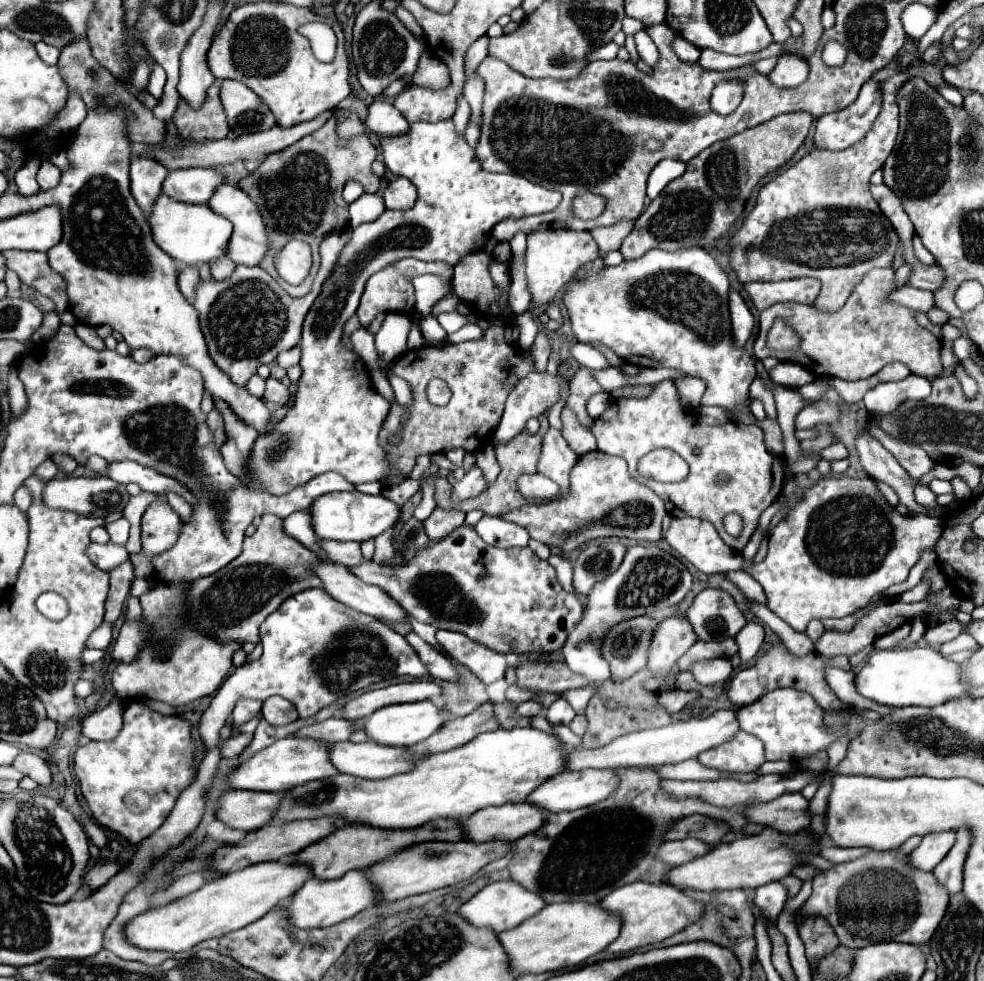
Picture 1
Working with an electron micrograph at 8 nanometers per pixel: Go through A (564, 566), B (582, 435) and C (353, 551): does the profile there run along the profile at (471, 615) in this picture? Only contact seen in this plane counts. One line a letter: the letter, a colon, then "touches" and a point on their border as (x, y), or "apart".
A: touches (556, 578)
B: apart
C: touches (358, 564)

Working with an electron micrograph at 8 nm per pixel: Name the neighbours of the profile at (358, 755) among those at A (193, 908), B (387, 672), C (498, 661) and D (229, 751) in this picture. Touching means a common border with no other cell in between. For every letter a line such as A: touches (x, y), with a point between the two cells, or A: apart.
A: apart
B: apart
C: apart
D: apart

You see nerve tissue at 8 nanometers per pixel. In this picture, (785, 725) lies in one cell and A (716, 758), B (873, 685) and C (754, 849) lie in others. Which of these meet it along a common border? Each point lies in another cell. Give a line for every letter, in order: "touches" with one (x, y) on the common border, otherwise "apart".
A: touches (758, 739)
B: apart
C: apart

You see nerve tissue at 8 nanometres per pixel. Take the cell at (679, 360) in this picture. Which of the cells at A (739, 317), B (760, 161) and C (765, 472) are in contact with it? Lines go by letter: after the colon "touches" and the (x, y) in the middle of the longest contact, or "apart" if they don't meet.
A: touches (730, 323)
B: touches (665, 250)
C: touches (764, 436)

